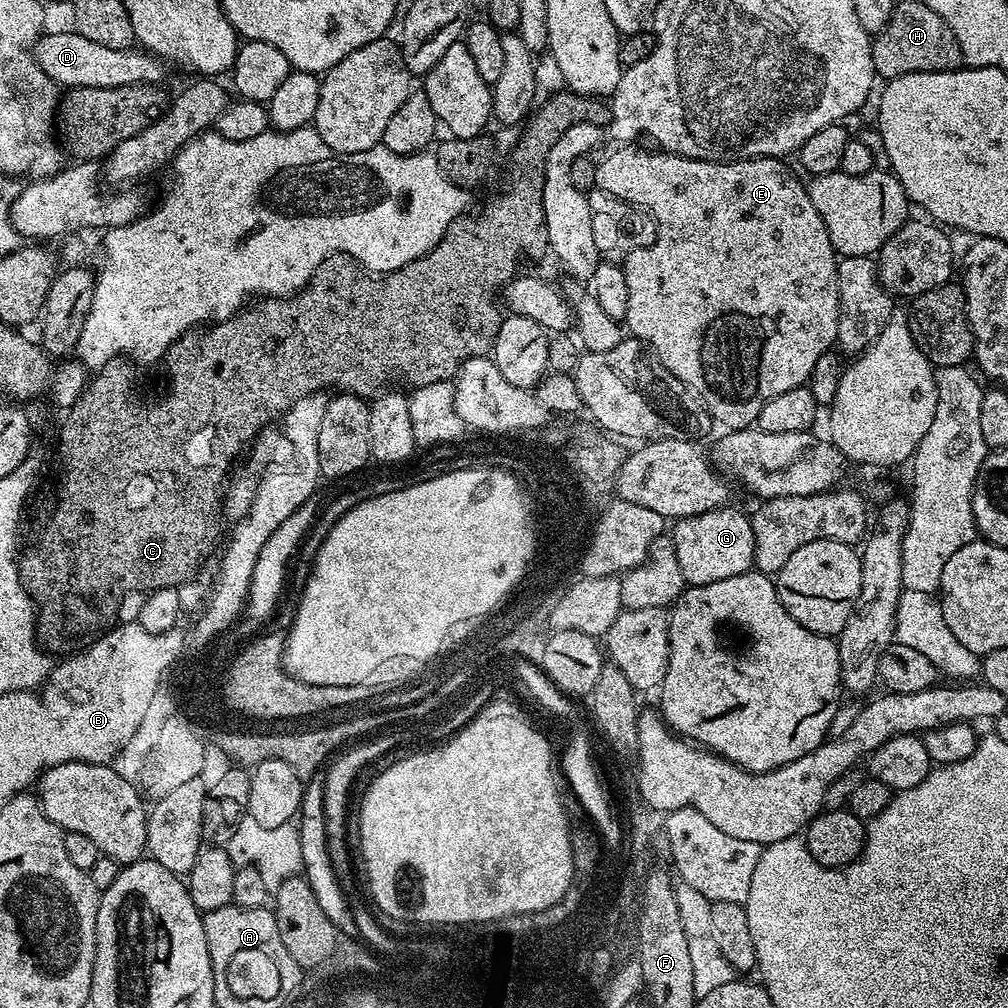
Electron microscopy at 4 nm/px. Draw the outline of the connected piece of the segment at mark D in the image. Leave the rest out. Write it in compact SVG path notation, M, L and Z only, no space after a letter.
M74 30L52 32L37 42L31 49L32 59L57 86L69 88L113 88L131 84L160 84L165 65L151 52L135 47L110 50L110 46L98 46L90 38L82 38Z

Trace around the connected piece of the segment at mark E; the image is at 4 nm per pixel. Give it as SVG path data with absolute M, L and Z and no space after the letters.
M620 146L617 152L612 152L600 165L596 168L596 182L595 187L606 194L613 195L614 198L626 200L632 205L636 205L648 214L654 221L655 237L651 243L647 243L641 247L634 249L632 253L624 260L622 267L626 274L626 287L630 290L630 307L626 310L626 328L628 327L633 337L638 340L647 342L656 357L666 366L666 370L670 370L680 379L683 384L687 384L693 392L703 394L705 397L717 396L720 400L748 400L755 394L759 388L764 388L763 395L765 397L777 396L791 388L803 388L808 383L808 379L812 376L814 370L814 362L818 362L820 355L829 351L833 347L836 335L838 334L838 314L840 313L840 292L836 288L836 262L838 253L832 249L830 236L826 230L826 226L822 222L822 218L818 214L818 210L814 210L814 202L810 202L808 197L808 189L800 180L787 168L783 159L774 156L759 156L753 160L695 160L694 158L686 158L680 156L677 152L666 152L663 150L652 150L656 152L647 152L644 148L636 148L640 146Z

